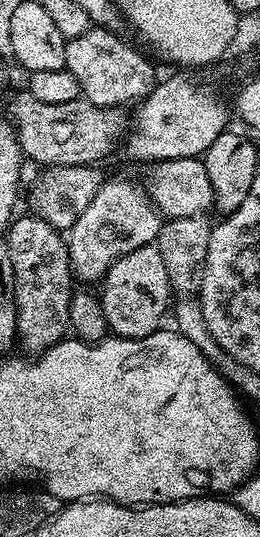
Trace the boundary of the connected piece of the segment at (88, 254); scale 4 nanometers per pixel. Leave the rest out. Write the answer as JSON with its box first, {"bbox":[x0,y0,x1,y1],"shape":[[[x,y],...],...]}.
{"bbox":[66,178,162,284],"shape":[[[112,178],[101,181],[98,192],[90,204],[74,220],[74,224],[68,227],[66,231],[66,241],[68,243],[68,259],[72,265],[73,275],[80,278],[81,283],[92,284],[88,282],[99,283],[107,274],[108,269],[115,264],[122,256],[134,252],[143,246],[151,246],[155,243],[156,237],[160,235],[162,225],[162,215],[152,204],[151,197],[136,182],[131,182],[128,178]]]}

